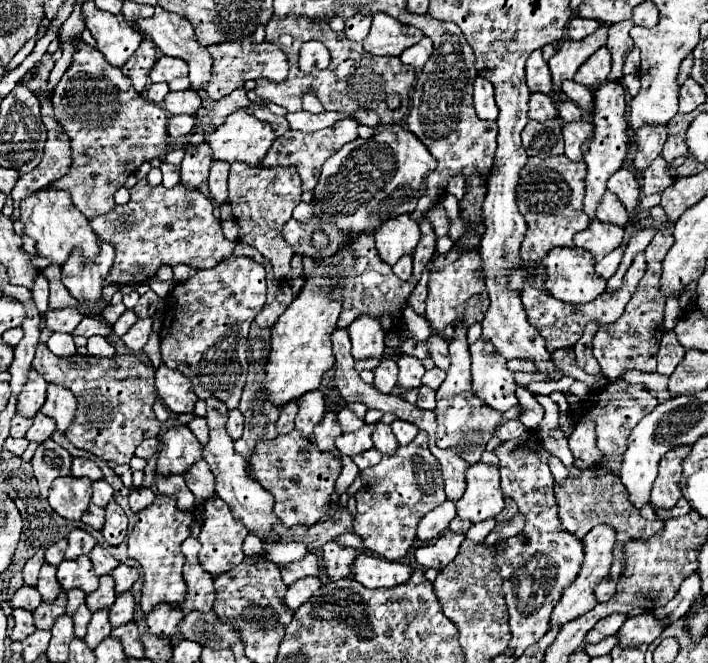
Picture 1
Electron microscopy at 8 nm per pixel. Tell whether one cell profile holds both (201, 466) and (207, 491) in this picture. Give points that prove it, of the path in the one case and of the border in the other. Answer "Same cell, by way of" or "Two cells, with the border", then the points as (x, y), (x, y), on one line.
Same cell, by way of (205, 479)

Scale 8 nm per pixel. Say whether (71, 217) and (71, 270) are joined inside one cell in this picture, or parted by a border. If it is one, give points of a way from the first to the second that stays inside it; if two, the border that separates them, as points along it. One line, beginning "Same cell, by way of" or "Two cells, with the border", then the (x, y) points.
Two cells, with the border (61, 266), (68, 260), (68, 257), (72, 254), (72, 251), (75, 248), (80, 248), (83, 251), (83, 256), (87, 260), (91, 261)

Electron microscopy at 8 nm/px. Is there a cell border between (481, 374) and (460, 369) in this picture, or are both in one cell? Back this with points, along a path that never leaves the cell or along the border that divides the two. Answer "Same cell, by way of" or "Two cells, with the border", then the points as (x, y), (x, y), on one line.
Two cells, with the border (469, 345), (472, 385), (476, 395), (488, 407), (498, 411), (505, 412), (505, 410), (510, 410), (512, 407), (519, 405)

